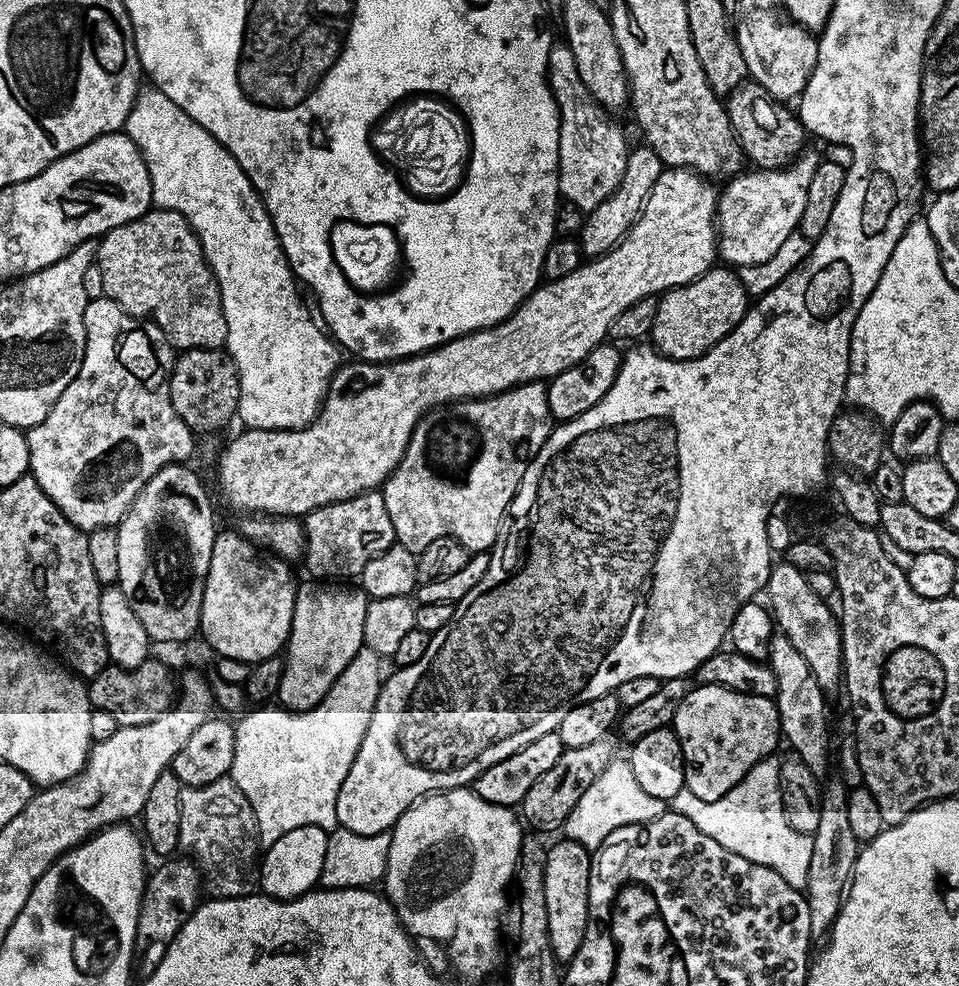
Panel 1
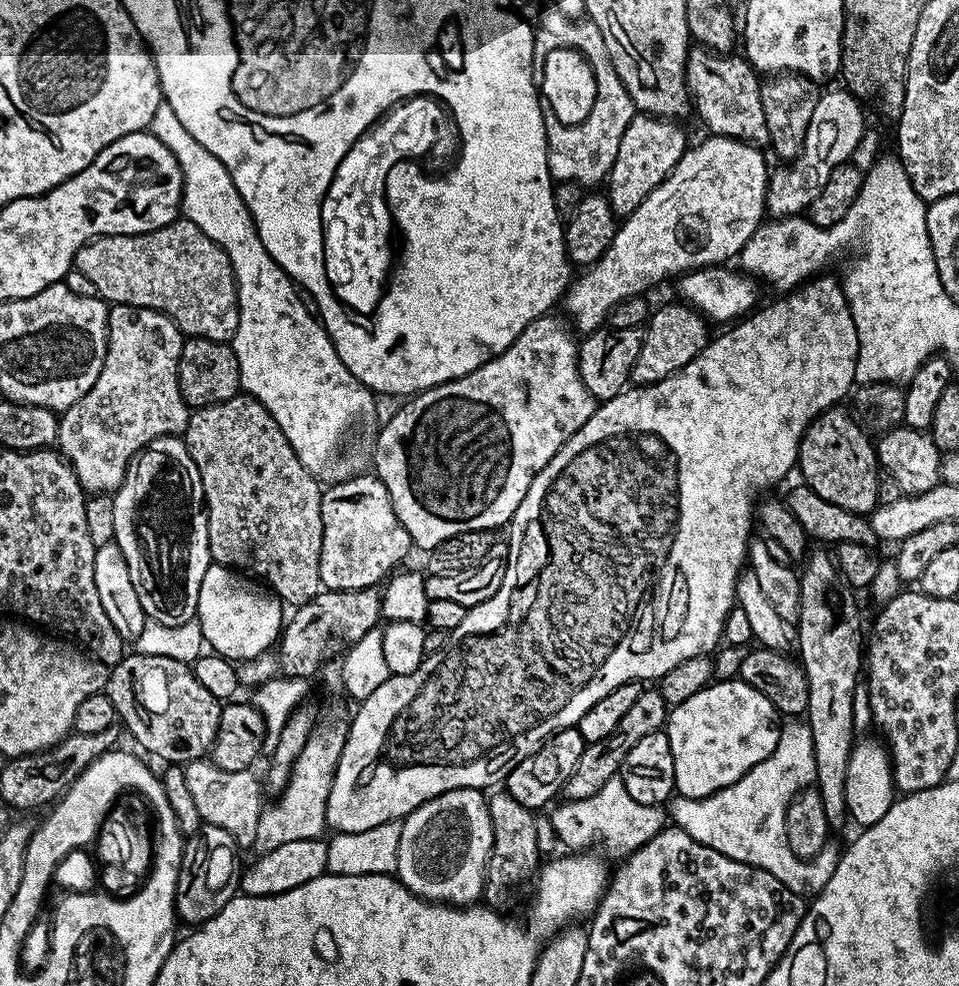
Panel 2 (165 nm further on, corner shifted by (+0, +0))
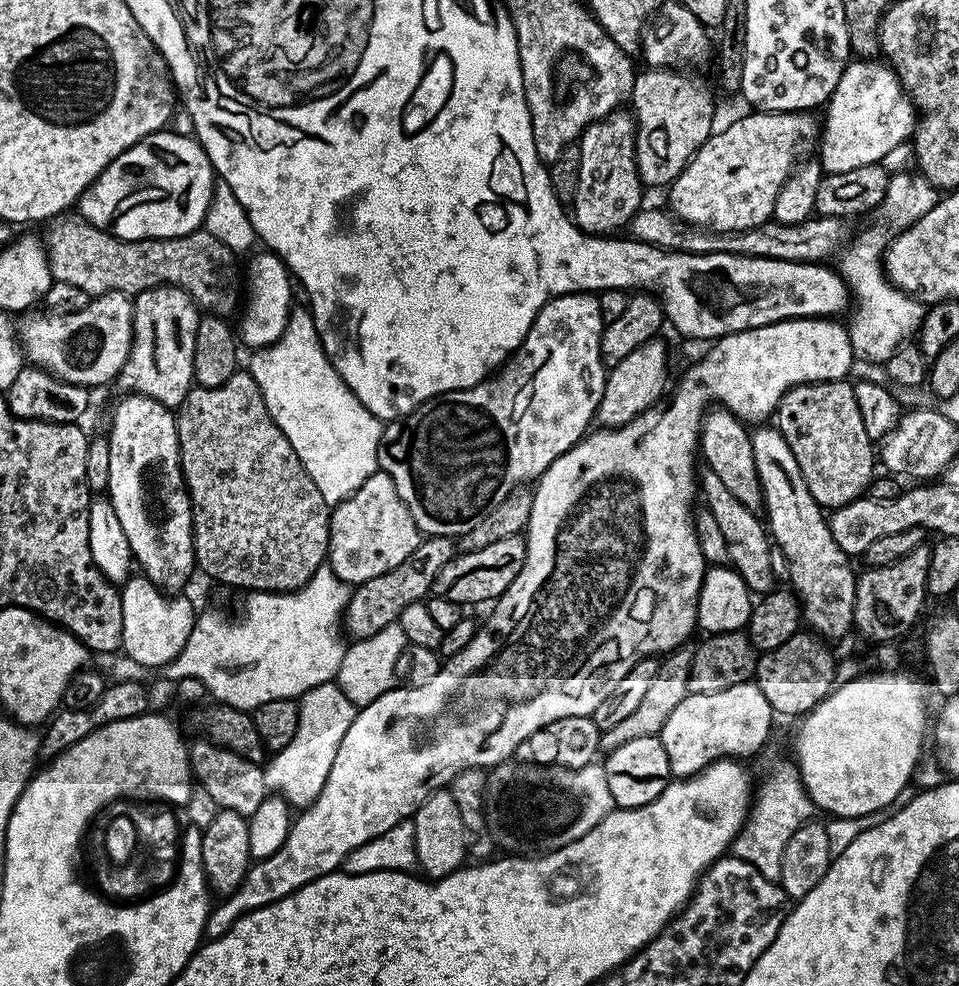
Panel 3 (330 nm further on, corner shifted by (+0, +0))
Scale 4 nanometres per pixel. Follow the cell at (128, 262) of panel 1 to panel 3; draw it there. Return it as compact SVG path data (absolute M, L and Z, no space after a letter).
M83 218L75 219L53 223L46 235L53 280L78 286L78 290L86 290L89 298L107 292L135 294L171 284L190 294L197 308L205 313L228 318L237 311L242 300L242 272L236 269L238 256L218 242L214 234L197 230L169 240L123 240Z

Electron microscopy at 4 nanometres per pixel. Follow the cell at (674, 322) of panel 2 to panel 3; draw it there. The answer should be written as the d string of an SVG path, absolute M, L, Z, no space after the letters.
M663 339L648 340L627 358L622 358L618 366L609 369L604 381L602 402L596 411L596 420L601 427L621 428L626 422L633 421L634 418L645 412L647 408L653 407L660 395L665 395L664 387L668 384L668 348L663 344Z

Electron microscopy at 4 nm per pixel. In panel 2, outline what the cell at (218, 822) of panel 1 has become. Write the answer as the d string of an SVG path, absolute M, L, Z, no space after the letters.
M201 758L192 760L183 765L186 774L186 787L198 805L198 814L201 821L214 826L222 826L236 839L241 849L251 849L255 842L255 834L259 824L261 809L265 807L266 800L260 797L262 784L256 781L255 771L231 772L222 770L211 759Z

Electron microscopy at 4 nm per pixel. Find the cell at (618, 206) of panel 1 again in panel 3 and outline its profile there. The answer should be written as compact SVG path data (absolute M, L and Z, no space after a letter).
M649 67L632 81L630 108L636 121L636 165L641 184L649 189L660 187L663 189L671 185L673 180L677 180L689 160L714 131L712 115L715 114L716 108L712 105L712 92L708 88L703 88L692 76L695 75L685 74L680 70Z

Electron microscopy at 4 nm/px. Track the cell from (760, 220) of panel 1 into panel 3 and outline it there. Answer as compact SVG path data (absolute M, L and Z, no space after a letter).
M856 58L844 67L838 86L828 99L824 120L822 116L822 135L819 137L820 154L818 161L825 173L842 174L846 170L858 170L858 166L870 166L884 161L886 154L899 144L905 143L915 133L918 112L912 97L904 91L900 80L887 63L876 58Z

